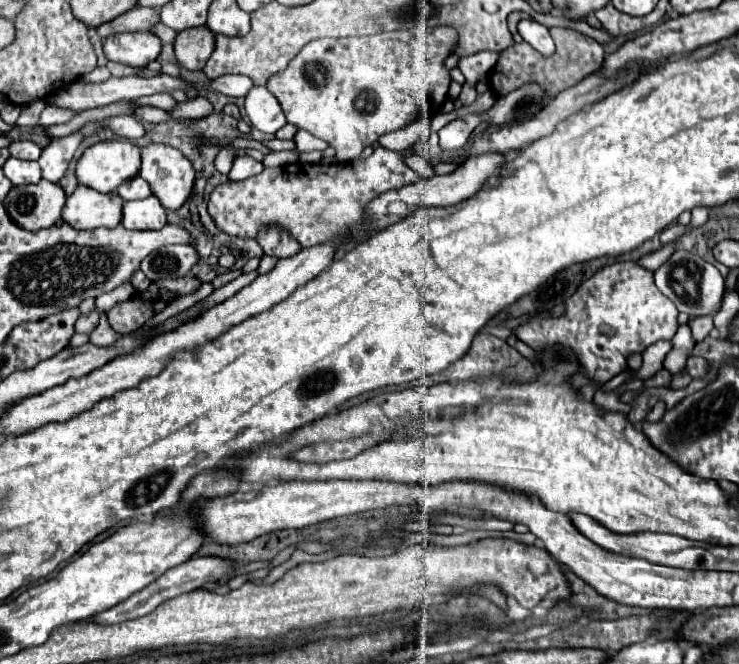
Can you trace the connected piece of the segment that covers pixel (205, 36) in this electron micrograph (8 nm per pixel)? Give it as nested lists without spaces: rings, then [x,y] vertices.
[[[193,27],[177,33],[175,57],[187,69],[203,69],[215,49],[215,35],[209,27]]]

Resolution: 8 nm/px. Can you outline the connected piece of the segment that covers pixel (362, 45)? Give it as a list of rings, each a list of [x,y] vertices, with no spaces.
[[[425,25],[369,37],[317,39],[305,45],[285,69],[275,73],[267,81],[267,89],[277,97],[289,123],[327,141],[337,151],[339,161],[351,161],[365,147],[375,145],[381,135],[401,129],[413,123],[413,119],[439,113],[451,83],[445,59],[455,51],[457,39],[459,35],[453,27],[429,29]]]

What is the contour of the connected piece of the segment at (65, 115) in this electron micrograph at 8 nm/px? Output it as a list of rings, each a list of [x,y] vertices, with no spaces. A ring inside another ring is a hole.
[[[45,107],[41,117],[39,117],[39,125],[41,127],[49,127],[49,125],[57,125],[57,123],[67,123],[71,117],[75,117],[77,113],[69,111],[69,109],[59,109],[59,107]]]

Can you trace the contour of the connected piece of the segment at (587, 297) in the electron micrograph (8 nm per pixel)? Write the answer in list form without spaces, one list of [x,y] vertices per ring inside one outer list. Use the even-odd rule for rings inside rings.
[[[621,261],[599,269],[565,301],[565,309],[563,317],[535,319],[519,325],[515,335],[535,351],[551,345],[569,347],[575,351],[585,375],[597,385],[625,371],[631,353],[643,353],[661,339],[673,339],[679,327],[677,307],[653,285],[653,273],[635,261]]]

